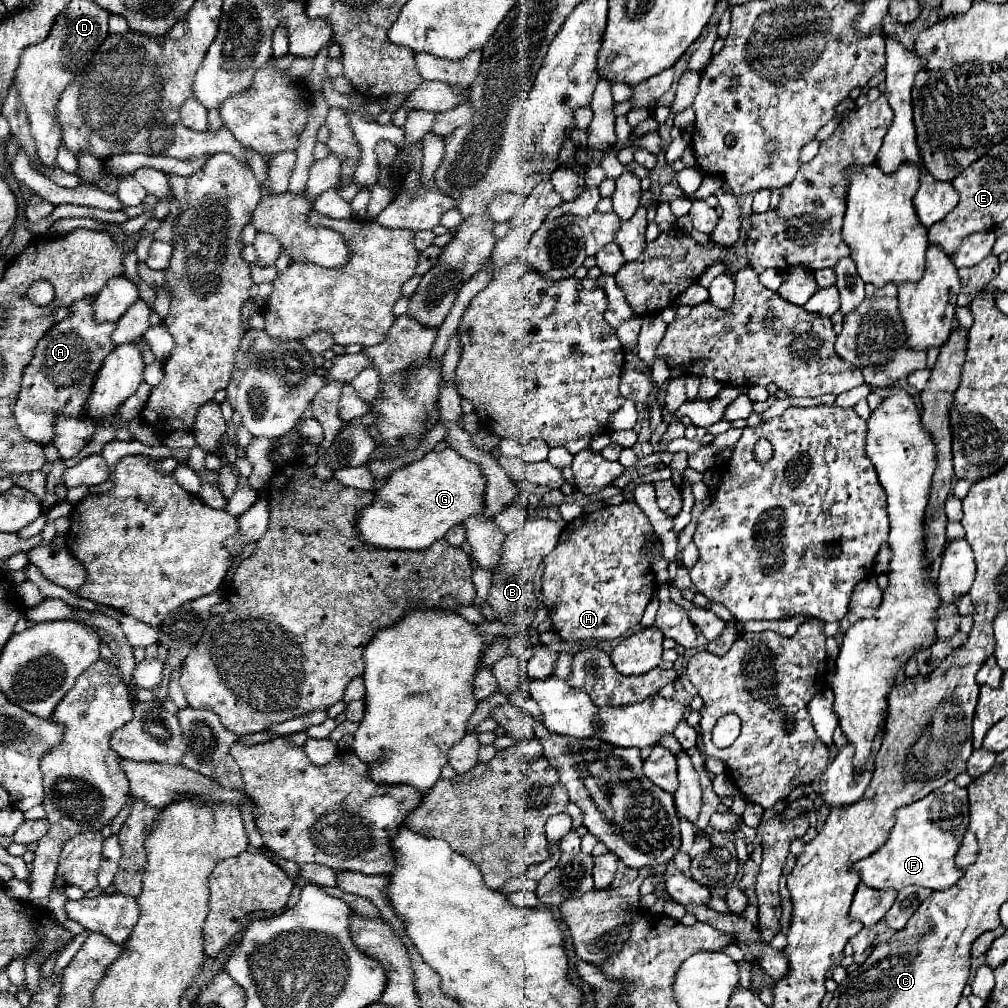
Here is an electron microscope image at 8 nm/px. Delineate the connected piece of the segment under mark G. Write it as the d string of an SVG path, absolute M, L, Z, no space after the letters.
M454 448L428 452L424 458L394 470L388 482L376 490L374 502L358 510L356 538L368 548L424 550L468 516L482 512L484 476L478 464L460 456Z

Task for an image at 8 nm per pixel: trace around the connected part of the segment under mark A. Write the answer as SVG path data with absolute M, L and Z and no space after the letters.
M80 298L68 310L70 316L54 324L44 338L38 342L32 362L22 374L22 388L14 406L14 418L20 432L34 442L50 442L54 436L52 420L56 414L80 418L84 414L84 402L94 384L94 376L102 366L104 358L114 350L110 334L114 332L114 322L92 320L94 298Z

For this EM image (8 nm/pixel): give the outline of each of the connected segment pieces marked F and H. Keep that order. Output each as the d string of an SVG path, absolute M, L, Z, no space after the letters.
M946 782L930 796L898 808L894 812L896 824L890 830L886 844L872 856L858 860L852 870L860 880L876 890L902 890L906 886L926 886L932 890L946 890L958 882L962 872L954 864L962 836L968 828L968 792L966 788Z
M624 500L618 506L604 506L590 514L582 514L566 524L556 548L544 560L542 574L542 608L552 620L552 630L566 642L584 640L614 640L626 630L640 624L646 604L650 602L656 584L646 554L642 552L642 538L654 534L648 516L634 500Z

